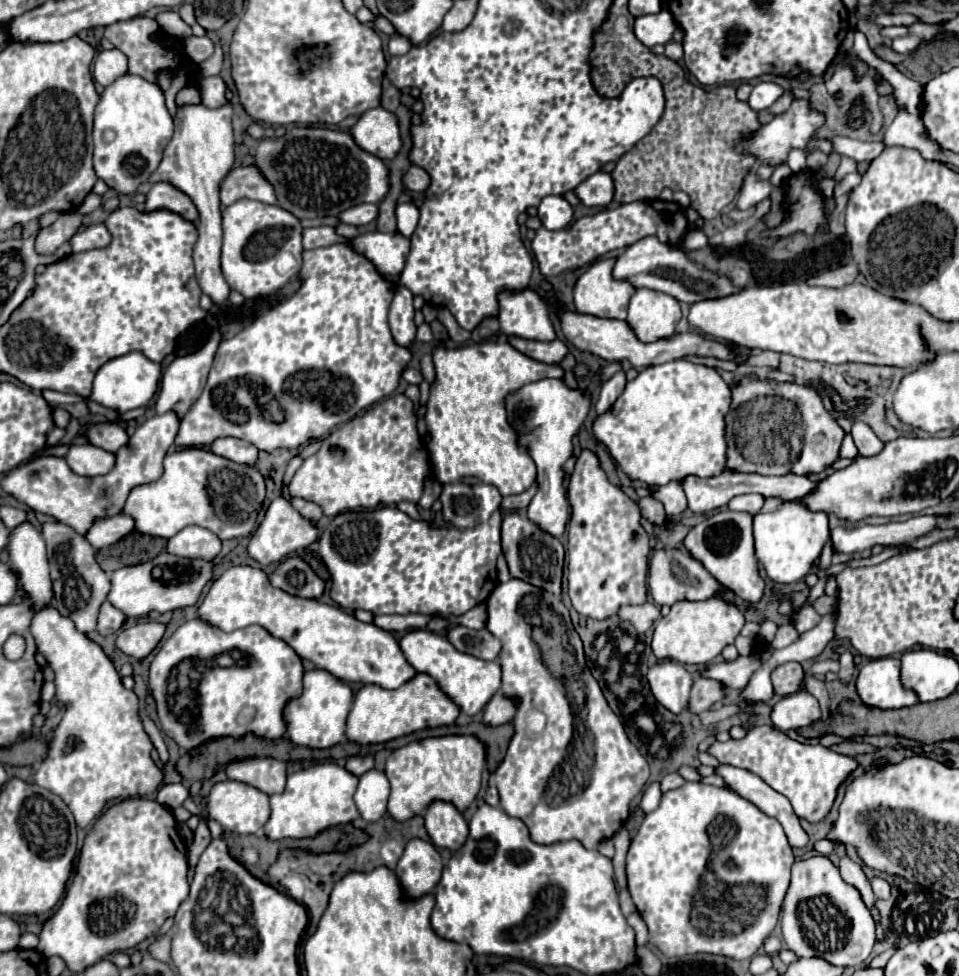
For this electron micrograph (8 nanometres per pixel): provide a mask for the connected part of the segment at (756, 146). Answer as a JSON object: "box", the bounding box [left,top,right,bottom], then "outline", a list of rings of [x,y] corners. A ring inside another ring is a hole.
{"box":[744,100,824,164],"outline":[[[794,100],[786,114],[776,116],[766,126],[760,126],[760,130],[754,134],[754,138],[744,142],[744,150],[752,152],[764,164],[782,164],[782,162],[786,162],[786,156],[788,156],[790,148],[806,148],[808,142],[810,142],[812,132],[822,124],[824,124],[824,116],[810,110],[808,100]]]}

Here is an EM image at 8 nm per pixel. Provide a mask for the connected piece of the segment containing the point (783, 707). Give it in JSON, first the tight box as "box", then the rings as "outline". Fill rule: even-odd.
{"box":[772,692,820,732],"outline":[[[796,692],[780,698],[772,708],[772,724],[786,732],[810,726],[820,718],[818,700],[808,692]]]}

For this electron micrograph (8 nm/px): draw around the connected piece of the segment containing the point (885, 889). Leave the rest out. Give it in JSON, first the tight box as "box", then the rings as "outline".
{"box":[870,878,890,898],"outline":[[[872,878],[870,884],[872,884],[876,898],[888,898],[890,896],[890,884],[884,878]]]}

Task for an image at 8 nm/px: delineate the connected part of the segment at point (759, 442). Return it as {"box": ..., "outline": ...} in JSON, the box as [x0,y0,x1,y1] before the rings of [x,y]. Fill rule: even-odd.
{"box":[726,376,844,474],"outline":[[[754,376],[744,378],[732,388],[732,406],[726,416],[728,434],[728,468],[736,472],[758,472],[758,474],[820,474],[840,458],[840,446],[844,430],[838,426],[832,412],[822,404],[822,398],[812,386],[800,386],[796,382],[758,382]],[[804,448],[812,448],[812,460],[800,460]]]}

